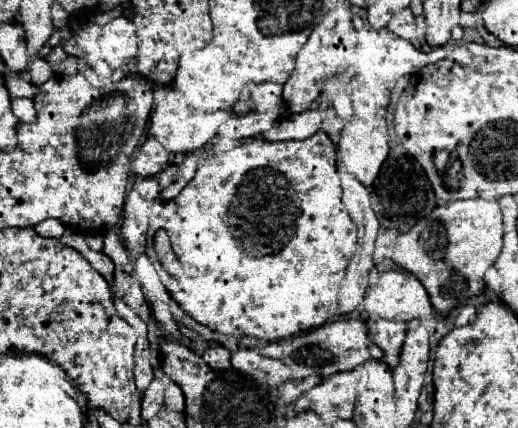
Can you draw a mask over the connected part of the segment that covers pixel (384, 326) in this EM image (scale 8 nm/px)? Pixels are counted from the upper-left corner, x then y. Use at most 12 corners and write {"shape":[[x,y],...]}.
{"shape":[[376,317],[370,321],[372,343],[388,365],[398,361],[408,323]]}

